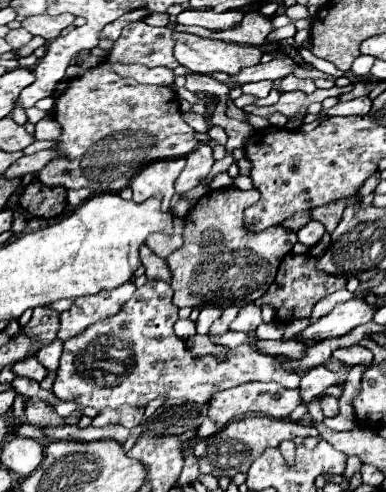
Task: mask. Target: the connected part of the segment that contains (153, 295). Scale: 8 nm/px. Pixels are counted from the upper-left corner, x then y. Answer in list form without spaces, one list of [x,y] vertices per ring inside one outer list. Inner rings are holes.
[[[148,281],[146,285],[138,287],[134,297],[120,309],[118,315],[94,323],[92,327],[88,327],[88,331],[84,331],[84,335],[78,335],[76,339],[68,339],[68,343],[64,343],[58,377],[52,387],[54,395],[60,401],[76,401],[82,407],[94,407],[96,411],[100,411],[104,407],[120,407],[124,403],[146,407],[158,397],[182,399],[188,403],[208,403],[216,391],[224,391],[228,387],[236,387],[250,381],[276,381],[288,389],[298,389],[300,375],[284,369],[272,355],[258,351],[254,343],[228,349],[222,361],[211,354],[202,357],[192,355],[186,343],[174,333],[176,321],[178,309],[172,303],[172,289],[166,281]],[[104,373],[114,375],[110,375],[110,379],[104,379]]]

